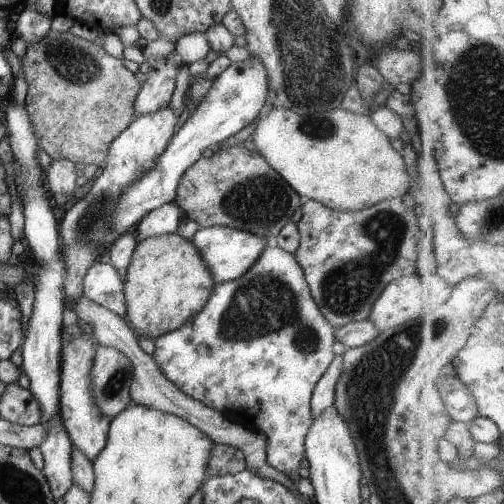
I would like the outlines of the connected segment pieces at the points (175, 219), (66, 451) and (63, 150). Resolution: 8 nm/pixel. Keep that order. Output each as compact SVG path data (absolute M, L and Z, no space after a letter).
M171 201L145 213L145 216L133 226L132 235L139 242L147 237L175 233L179 223L184 222L185 219L186 212L177 202Z
M60 414L51 417L44 429L46 430L43 442L38 444L44 460L42 473L50 486L55 502L61 498L72 485L70 471L70 458L72 442L69 440L66 430L57 430L60 423Z
M49 29L37 42L28 44L25 47L25 53L20 58L20 66L22 75L26 80L26 97L24 98L24 109L27 111L32 129L34 130L35 138L37 139L38 147L45 151L53 159L67 159L73 164L82 162L85 166L88 164L94 164L96 166L102 166L105 158L107 157L107 151L109 143L118 135L121 134L131 124L134 119L134 98L141 88L141 85L135 79L133 73L123 67L120 58L115 58L110 54L107 54L101 45L97 42L87 41L81 37L73 35L70 31L55 32Z

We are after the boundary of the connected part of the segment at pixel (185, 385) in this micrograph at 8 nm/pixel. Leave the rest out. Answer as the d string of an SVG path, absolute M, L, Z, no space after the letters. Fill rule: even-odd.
M267 246L257 257L257 260L251 265L251 268L245 274L238 276L230 281L217 283L208 299L205 301L203 308L192 319L185 321L179 328L158 336L154 341L154 351L152 359L157 363L163 376L170 380L183 394L192 397L196 401L203 403L205 406L220 412L229 420L243 424L245 428L263 432L265 438L265 458L266 463L280 473L286 475L289 472L296 472L296 468L301 462L304 455L304 438L312 423L310 413L310 398L313 387L317 380L323 376L331 360L338 349L334 330L332 326L322 317L317 308L317 304L311 298L309 287L304 279L304 274L296 258L288 252L281 250L277 246Z

